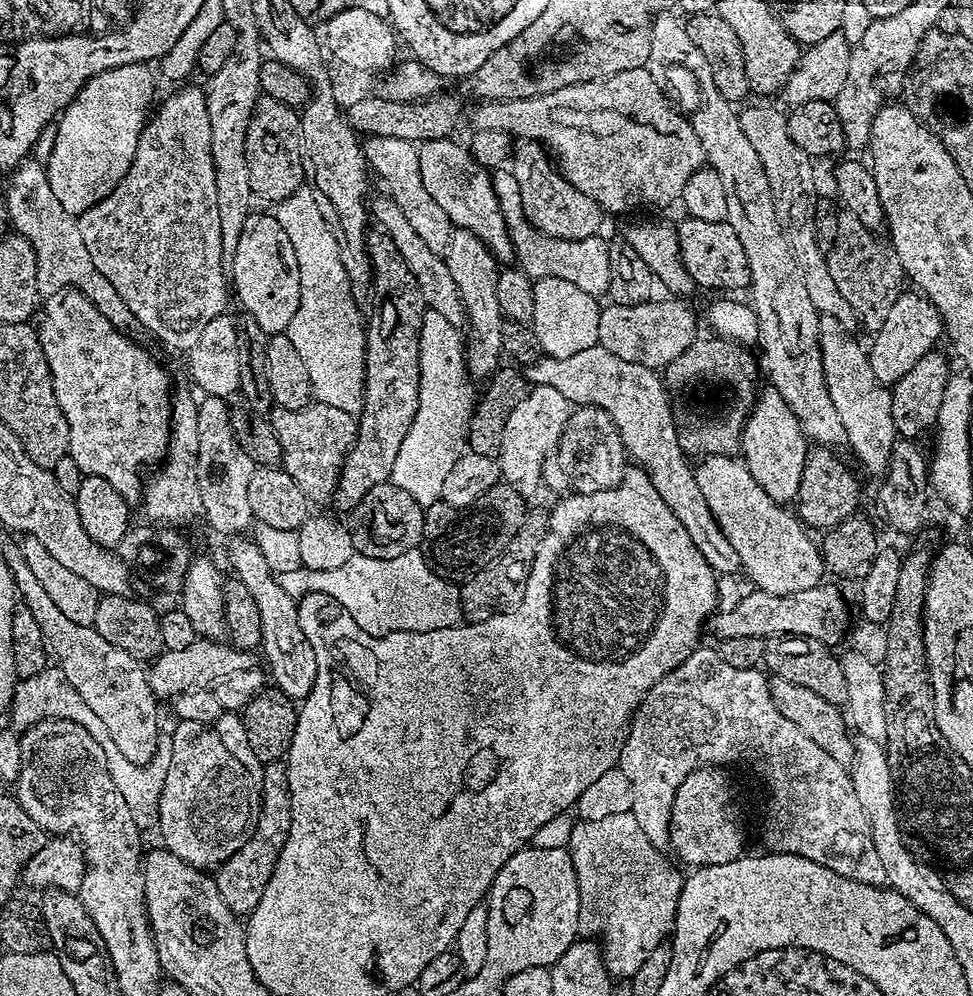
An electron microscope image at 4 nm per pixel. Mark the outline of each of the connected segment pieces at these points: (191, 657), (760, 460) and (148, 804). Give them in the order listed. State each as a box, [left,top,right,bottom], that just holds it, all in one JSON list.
[[147,638,258,698],[742,386,810,505],[11,666,172,830]]

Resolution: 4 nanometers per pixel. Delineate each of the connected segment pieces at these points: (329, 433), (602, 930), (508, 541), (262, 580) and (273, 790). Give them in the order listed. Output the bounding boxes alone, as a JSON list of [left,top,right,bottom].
[[270,402,357,505],[567,811,684,979],[420,482,529,582],[228,538,318,702],[214,760,290,918]]

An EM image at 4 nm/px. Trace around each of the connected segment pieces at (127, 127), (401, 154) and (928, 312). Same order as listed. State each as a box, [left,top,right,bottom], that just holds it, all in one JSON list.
[[46,64,152,217],[363,136,454,254],[867,290,945,386]]

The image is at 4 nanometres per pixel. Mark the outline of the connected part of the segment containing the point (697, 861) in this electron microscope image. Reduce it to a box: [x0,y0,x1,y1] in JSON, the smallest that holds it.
[670,766,745,869]

